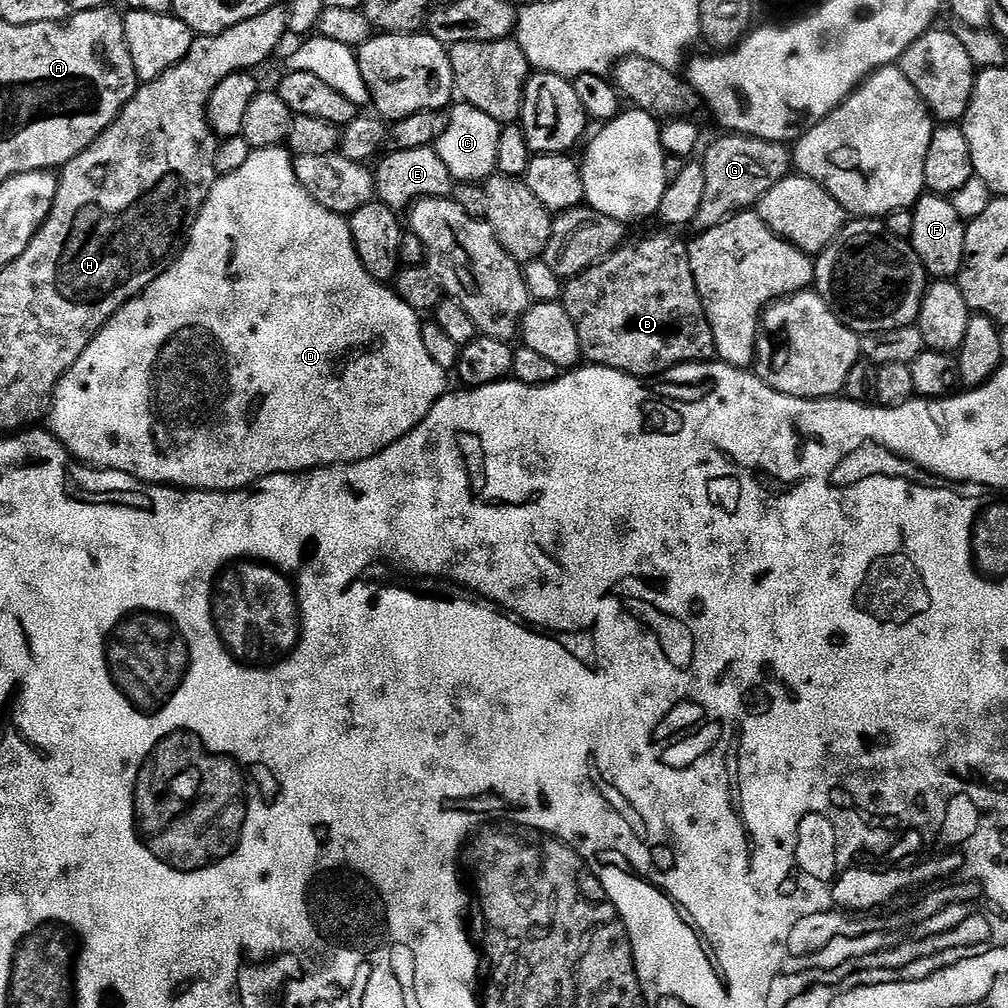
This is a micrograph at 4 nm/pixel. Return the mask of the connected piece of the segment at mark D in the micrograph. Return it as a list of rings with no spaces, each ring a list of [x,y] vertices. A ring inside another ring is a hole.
[[[287,147],[257,148],[252,151],[250,158],[246,158],[246,163],[240,169],[217,179],[215,186],[212,187],[206,198],[204,209],[200,211],[194,222],[192,233],[188,235],[188,243],[180,251],[180,255],[172,261],[172,265],[154,282],[150,282],[150,286],[146,286],[144,292],[125,302],[115,314],[108,317],[106,327],[92,339],[90,346],[86,346],[86,350],[82,350],[78,362],[74,362],[74,366],[70,366],[66,375],[56,383],[56,395],[52,398],[50,409],[50,420],[52,416],[50,431],[53,436],[56,436],[67,446],[72,457],[79,460],[81,464],[91,464],[93,468],[109,468],[110,470],[125,472],[131,476],[136,476],[139,480],[145,480],[147,484],[166,484],[197,492],[236,492],[240,488],[251,488],[262,478],[274,474],[309,472],[311,468],[328,468],[332,464],[353,464],[378,454],[386,446],[390,446],[401,440],[406,434],[410,434],[410,430],[414,430],[422,423],[426,414],[430,414],[432,407],[449,391],[448,380],[449,377],[442,370],[442,366],[435,364],[434,358],[430,358],[426,345],[422,342],[421,313],[406,306],[406,302],[402,302],[402,298],[398,298],[398,294],[387,283],[373,278],[366,270],[366,266],[362,266],[362,258],[358,258],[358,250],[354,246],[354,238],[350,234],[347,219],[339,216],[337,212],[326,210],[326,206],[322,206],[318,202],[314,202],[314,198],[310,198],[310,194],[302,186],[302,182],[298,182],[294,157]]]

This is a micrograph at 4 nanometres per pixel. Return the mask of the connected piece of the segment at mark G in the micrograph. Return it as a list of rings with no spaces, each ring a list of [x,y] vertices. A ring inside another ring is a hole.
[[[724,134],[705,150],[702,163],[706,170],[706,195],[702,197],[702,210],[698,210],[694,221],[700,230],[718,226],[739,212],[755,209],[766,190],[778,186],[778,182],[793,171],[794,152],[788,144],[773,140],[767,141],[765,147],[754,136]]]

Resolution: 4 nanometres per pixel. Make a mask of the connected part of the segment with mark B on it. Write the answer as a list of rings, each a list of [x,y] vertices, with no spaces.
[[[660,231],[664,232],[626,242],[601,264],[586,269],[581,276],[571,277],[563,285],[562,303],[566,314],[570,314],[570,322],[574,322],[578,330],[580,355],[589,365],[618,370],[627,376],[660,378],[681,366],[708,362],[716,356],[712,327],[706,318],[698,286],[694,286],[688,244],[671,236],[676,235],[671,231]]]

